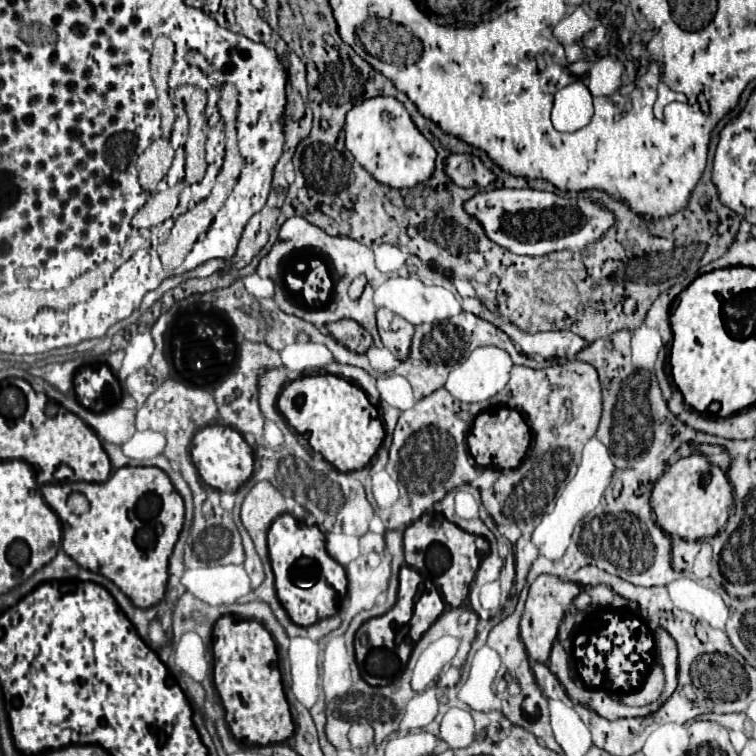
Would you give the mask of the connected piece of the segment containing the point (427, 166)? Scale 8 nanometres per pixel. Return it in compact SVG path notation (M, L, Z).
M377 96L353 108L345 122L345 146L377 182L391 188L413 188L435 172L437 152L433 144L417 130L405 106L395 98Z

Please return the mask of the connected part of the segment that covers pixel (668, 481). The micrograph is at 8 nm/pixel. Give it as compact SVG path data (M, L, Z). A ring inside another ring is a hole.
M691 454L671 464L655 482L651 494L651 508L657 516L657 524L663 528L665 534L679 536L687 542L703 540L723 530L731 504L733 488L725 472L717 466L711 466L701 454Z

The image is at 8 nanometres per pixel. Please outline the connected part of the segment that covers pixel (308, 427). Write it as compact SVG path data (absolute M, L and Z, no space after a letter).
M315 374L293 380L279 394L277 408L287 424L297 434L307 436L309 446L315 452L321 452L339 472L365 468L385 436L377 408L369 404L365 392L353 382L333 374Z

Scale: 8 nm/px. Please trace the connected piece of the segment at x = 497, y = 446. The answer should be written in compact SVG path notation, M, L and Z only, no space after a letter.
M505 406L489 408L475 418L467 436L467 444L473 460L483 468L493 468L493 470L517 468L531 444L531 430L517 410Z

